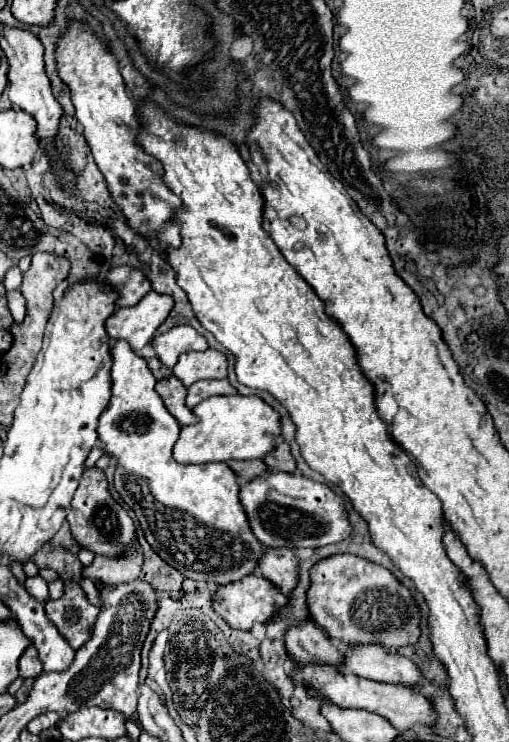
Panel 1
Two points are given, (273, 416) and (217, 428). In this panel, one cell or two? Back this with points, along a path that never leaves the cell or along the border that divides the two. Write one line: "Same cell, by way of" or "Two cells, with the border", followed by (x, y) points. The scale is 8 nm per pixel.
Same cell, by way of (244, 430)

